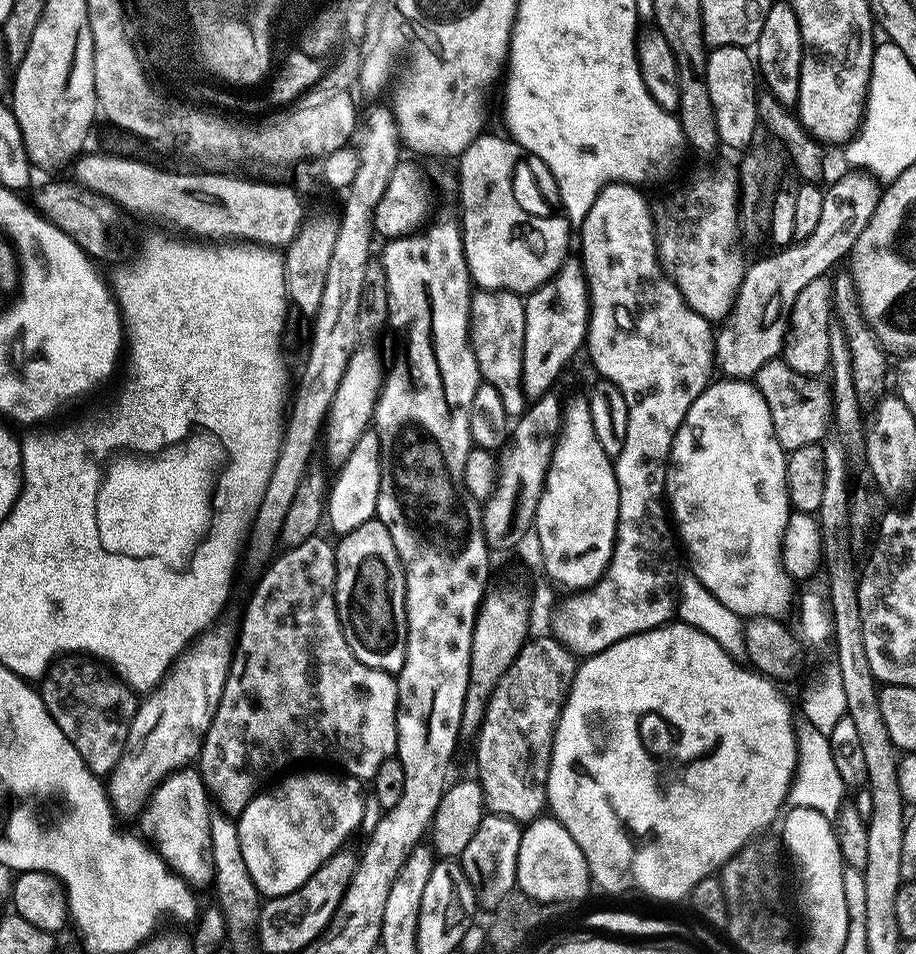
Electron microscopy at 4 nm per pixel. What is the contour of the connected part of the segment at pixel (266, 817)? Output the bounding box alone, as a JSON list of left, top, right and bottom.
[238,772,366,898]

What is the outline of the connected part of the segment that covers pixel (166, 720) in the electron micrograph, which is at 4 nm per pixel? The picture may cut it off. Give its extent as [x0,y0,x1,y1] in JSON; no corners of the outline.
[106,628,230,816]

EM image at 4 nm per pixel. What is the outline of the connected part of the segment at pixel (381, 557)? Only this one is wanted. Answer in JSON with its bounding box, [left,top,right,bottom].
[334,518,405,674]

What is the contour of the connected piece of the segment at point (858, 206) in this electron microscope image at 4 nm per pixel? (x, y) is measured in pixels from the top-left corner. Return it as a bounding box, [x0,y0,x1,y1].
[714,170,881,378]

